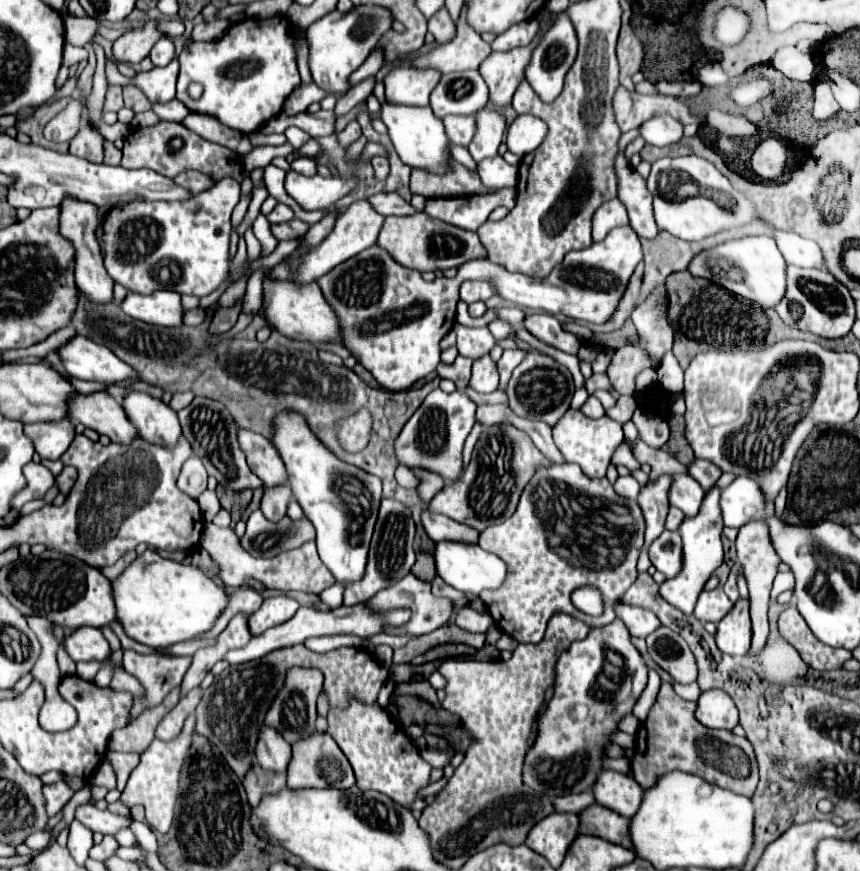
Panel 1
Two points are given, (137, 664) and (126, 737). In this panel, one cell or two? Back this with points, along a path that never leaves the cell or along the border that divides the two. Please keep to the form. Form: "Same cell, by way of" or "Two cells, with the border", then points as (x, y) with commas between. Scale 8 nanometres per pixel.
Two cells, with the border (129, 724), (137, 720), (142, 713), (162, 704), (163, 700), (176, 687), (180, 687)

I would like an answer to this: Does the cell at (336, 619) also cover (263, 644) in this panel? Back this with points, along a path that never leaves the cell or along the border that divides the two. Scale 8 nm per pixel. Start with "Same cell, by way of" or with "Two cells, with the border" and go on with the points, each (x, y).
Same cell, by way of (299, 634)

